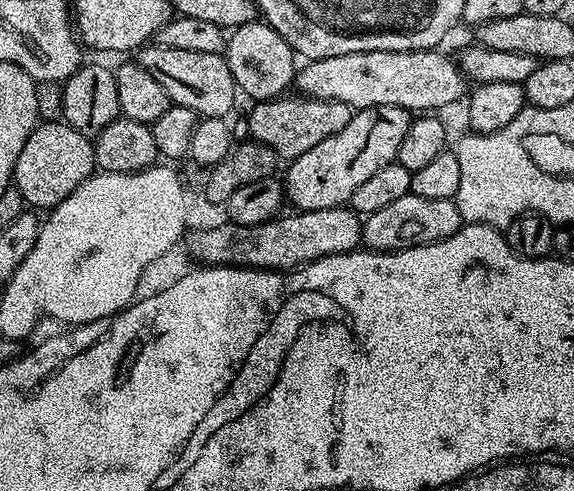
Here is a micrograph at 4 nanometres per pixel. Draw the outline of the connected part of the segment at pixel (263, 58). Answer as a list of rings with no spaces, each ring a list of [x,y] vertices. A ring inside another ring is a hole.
[[[262,20],[233,29],[226,42],[224,57],[234,74],[237,89],[256,102],[275,99],[285,93],[291,87],[298,70],[297,65],[294,66],[295,52],[289,43]]]

